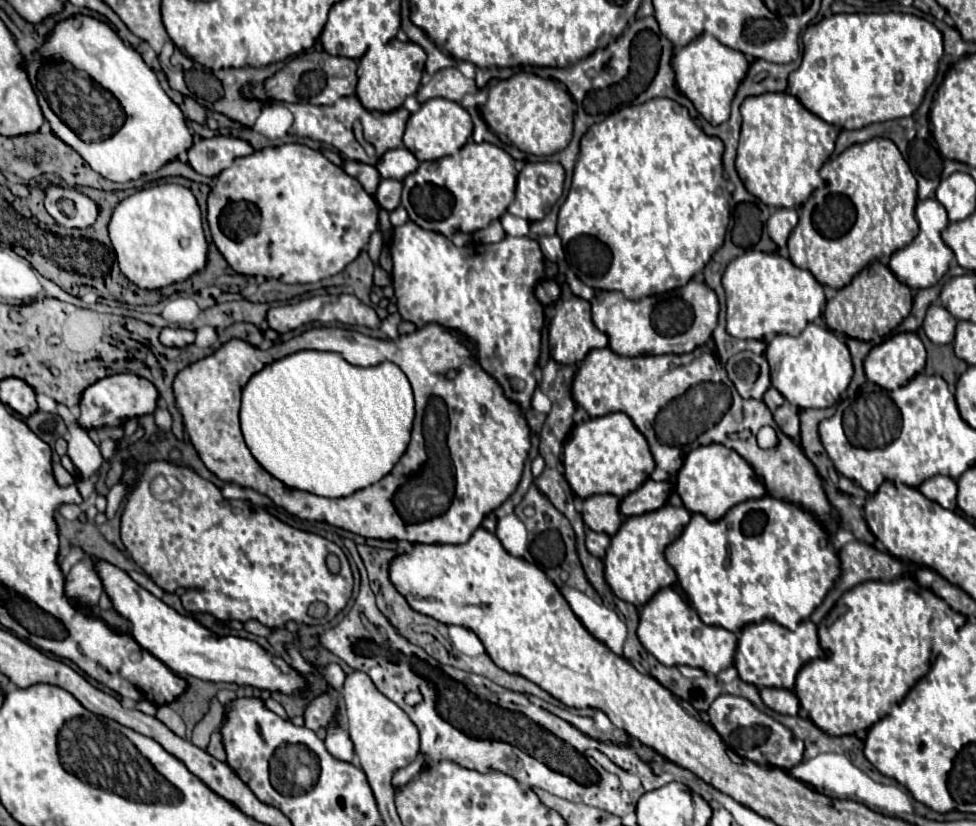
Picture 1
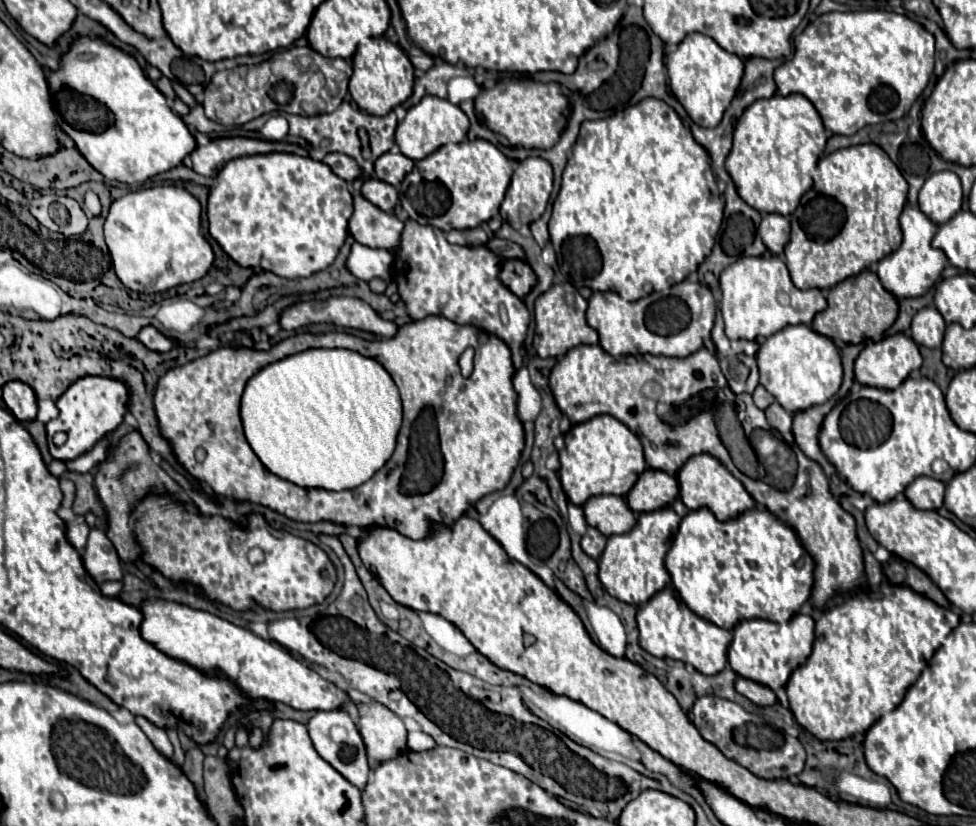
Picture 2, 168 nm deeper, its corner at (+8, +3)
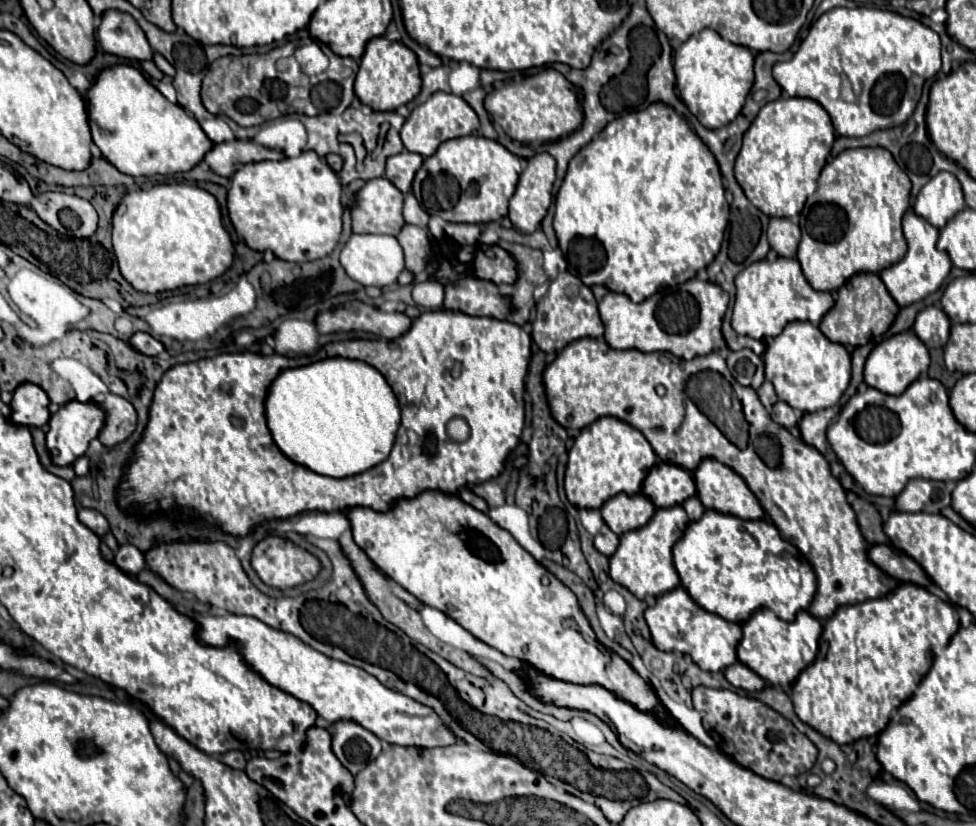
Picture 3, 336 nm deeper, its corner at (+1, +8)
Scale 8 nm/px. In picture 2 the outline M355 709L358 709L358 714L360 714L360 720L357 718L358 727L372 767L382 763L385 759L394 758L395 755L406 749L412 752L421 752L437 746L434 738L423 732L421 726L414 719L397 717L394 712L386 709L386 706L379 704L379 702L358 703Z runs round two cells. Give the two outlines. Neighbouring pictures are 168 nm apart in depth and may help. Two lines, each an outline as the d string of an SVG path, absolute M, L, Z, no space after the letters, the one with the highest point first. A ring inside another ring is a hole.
M375 701L358 703L355 709L360 714L358 727L372 767L407 749L408 732L401 717Z
M401 717L401 720L403 720L403 724L408 732L406 741L407 750L412 752L421 752L430 750L437 746L434 738L426 734L426 732L423 732L423 730L421 730L421 726L419 726L414 719Z

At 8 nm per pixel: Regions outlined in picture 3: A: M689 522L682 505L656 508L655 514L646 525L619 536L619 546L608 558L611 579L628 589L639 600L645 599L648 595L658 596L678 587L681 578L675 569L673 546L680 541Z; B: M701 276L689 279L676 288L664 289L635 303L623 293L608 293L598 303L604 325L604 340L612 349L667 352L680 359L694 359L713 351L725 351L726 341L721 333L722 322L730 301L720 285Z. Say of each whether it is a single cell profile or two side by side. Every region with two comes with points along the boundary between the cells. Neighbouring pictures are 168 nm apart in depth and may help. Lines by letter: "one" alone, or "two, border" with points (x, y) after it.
A: one
B: one

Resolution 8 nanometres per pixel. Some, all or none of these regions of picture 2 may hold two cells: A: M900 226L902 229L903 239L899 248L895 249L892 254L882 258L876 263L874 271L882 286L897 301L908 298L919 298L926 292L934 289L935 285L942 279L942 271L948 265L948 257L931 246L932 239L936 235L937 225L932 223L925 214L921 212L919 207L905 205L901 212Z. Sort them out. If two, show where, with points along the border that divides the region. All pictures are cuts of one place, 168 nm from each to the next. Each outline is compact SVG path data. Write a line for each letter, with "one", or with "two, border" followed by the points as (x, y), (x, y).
A: one

